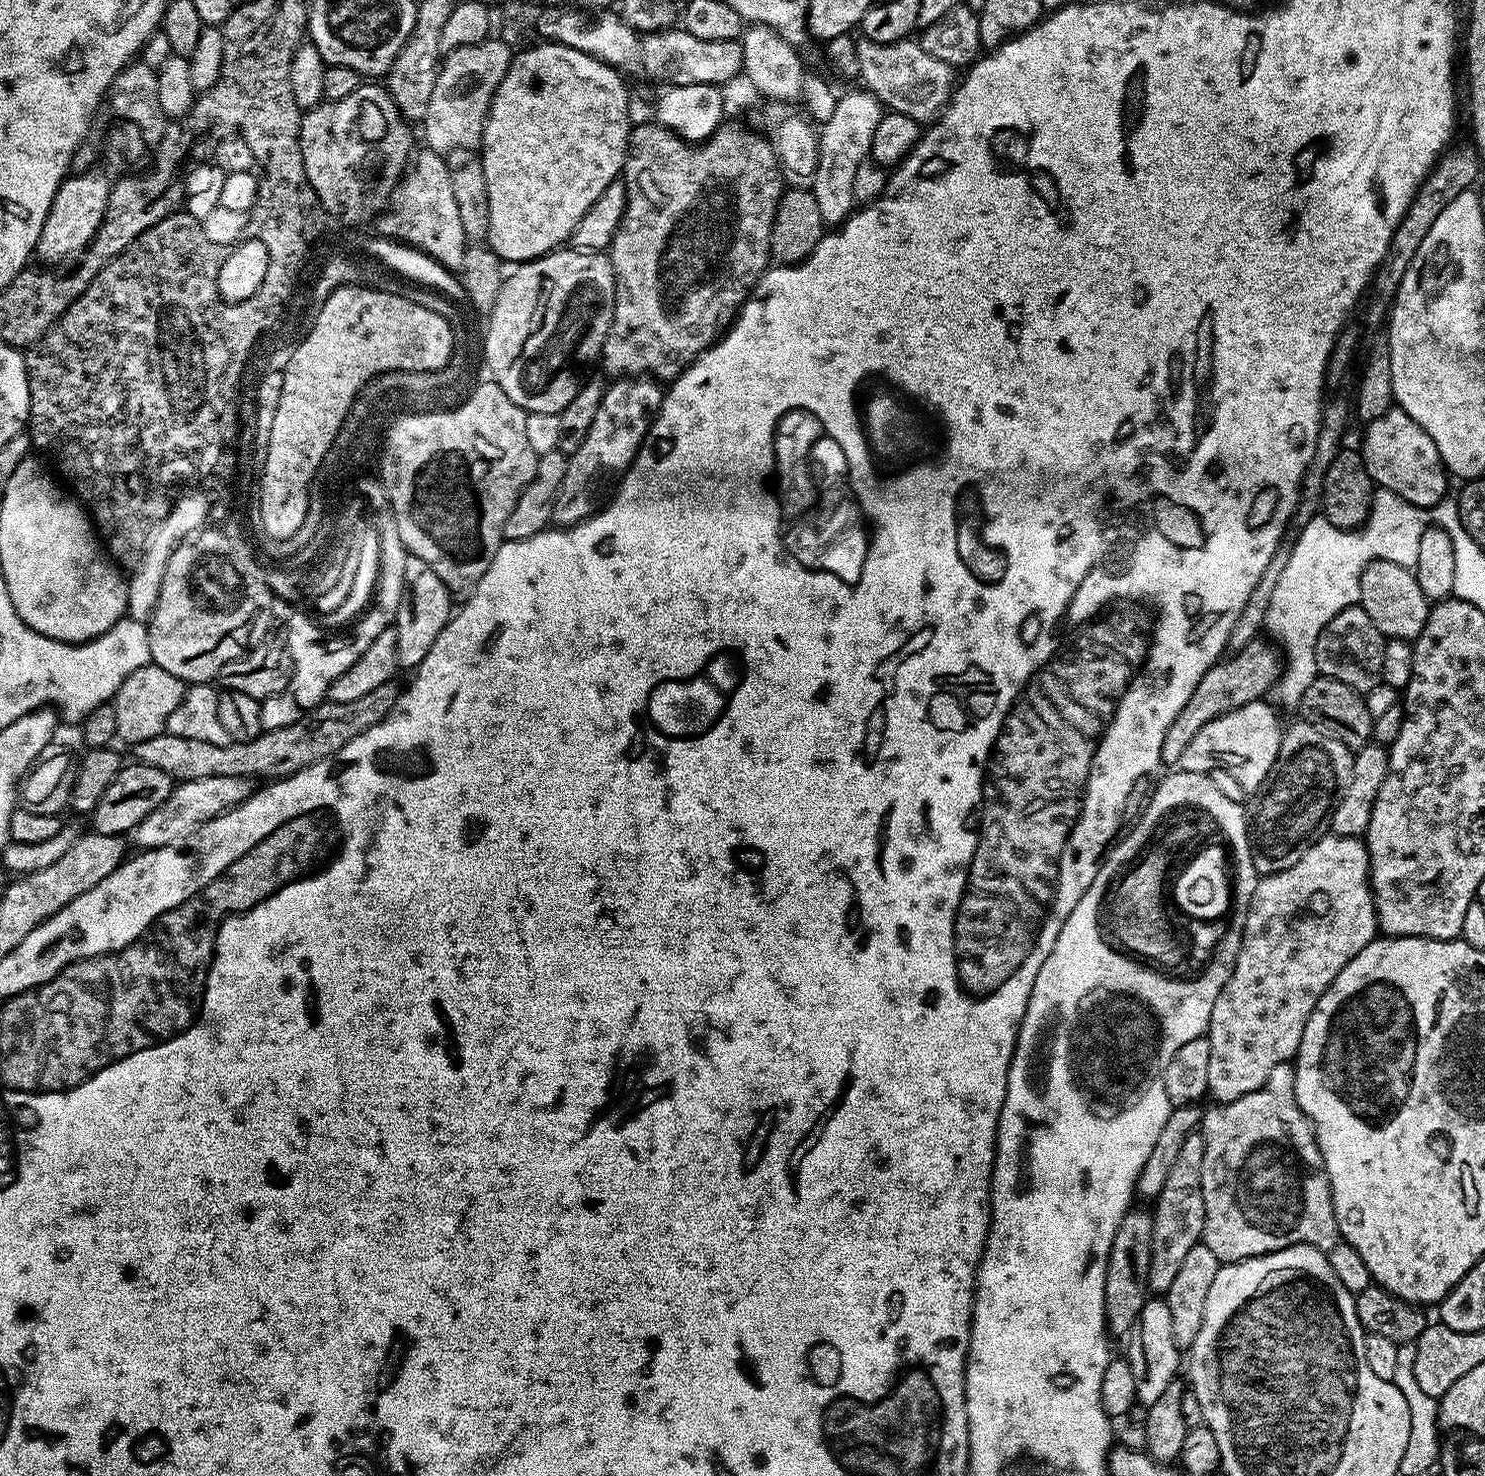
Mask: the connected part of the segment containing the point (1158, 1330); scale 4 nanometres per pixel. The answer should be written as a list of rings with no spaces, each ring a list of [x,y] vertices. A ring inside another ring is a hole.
[[[1145,1299],[1142,1314],[1138,1314],[1128,1342],[1126,1358],[1130,1362],[1130,1370],[1134,1370],[1136,1403],[1149,1405],[1158,1402],[1158,1397],[1166,1391],[1166,1386],[1170,1386],[1170,1382],[1177,1379],[1179,1372],[1176,1371],[1179,1368],[1181,1371],[1182,1368],[1182,1350],[1174,1346],[1170,1306],[1167,1299]]]

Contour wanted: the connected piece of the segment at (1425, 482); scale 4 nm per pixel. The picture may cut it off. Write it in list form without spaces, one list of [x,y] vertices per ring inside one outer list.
[[[1393,406],[1382,418],[1367,421],[1365,428],[1368,429],[1364,432],[1362,455],[1376,488],[1390,490],[1419,508],[1433,508],[1449,495],[1450,473],[1438,454],[1438,446],[1434,446],[1430,434],[1426,434],[1410,414]]]

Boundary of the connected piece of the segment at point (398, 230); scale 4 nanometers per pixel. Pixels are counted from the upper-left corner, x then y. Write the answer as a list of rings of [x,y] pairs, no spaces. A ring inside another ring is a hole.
[[[427,146],[421,147],[421,152],[419,149],[415,153],[407,169],[406,179],[395,189],[394,195],[396,208],[390,209],[377,222],[375,235],[391,238],[411,248],[419,249],[449,271],[460,273],[470,241],[462,230],[449,161],[439,156],[437,152],[431,152]]]

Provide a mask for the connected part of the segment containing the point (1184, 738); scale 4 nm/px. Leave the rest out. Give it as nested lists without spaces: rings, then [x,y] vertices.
[[[1264,638],[1252,640],[1246,646],[1242,646],[1242,650],[1232,652],[1210,670],[1206,670],[1206,674],[1202,674],[1202,682],[1198,682],[1198,686],[1194,686],[1194,694],[1190,694],[1190,702],[1186,702],[1182,710],[1178,710],[1178,718],[1170,722],[1170,730],[1166,730],[1166,738],[1162,738],[1161,765],[1179,765],[1182,750],[1190,746],[1194,734],[1198,734],[1198,730],[1202,730],[1206,722],[1212,722],[1214,718],[1218,718],[1223,712],[1229,712],[1231,708],[1267,697],[1275,689],[1282,665],[1280,665],[1281,653],[1277,645],[1272,644],[1267,644]]]

